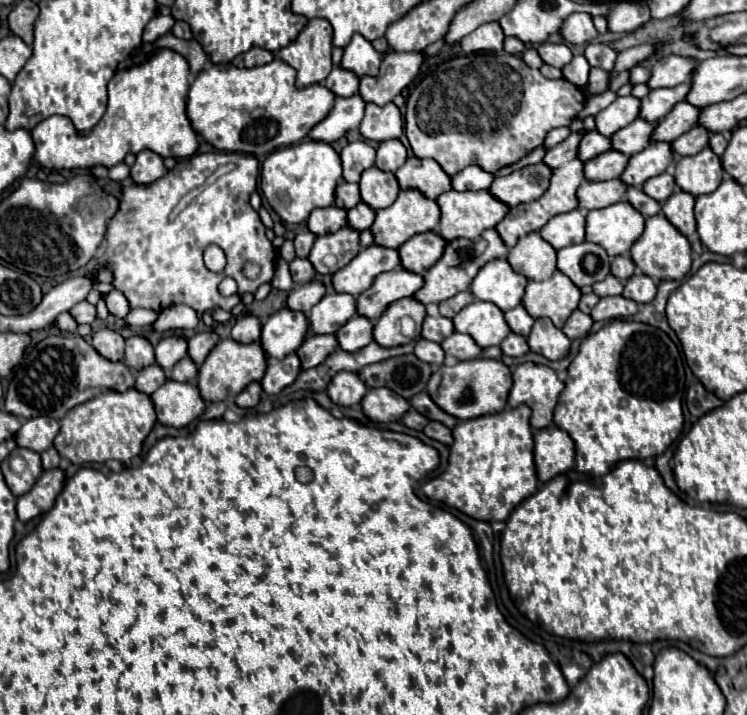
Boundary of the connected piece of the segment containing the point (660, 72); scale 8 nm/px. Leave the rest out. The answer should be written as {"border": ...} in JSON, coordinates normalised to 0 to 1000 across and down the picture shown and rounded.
{"border":[[[886,78],[873,92],[873,109],[867,112],[870,123],[897,123],[913,115],[921,115],[934,92],[934,84],[924,78]]]}

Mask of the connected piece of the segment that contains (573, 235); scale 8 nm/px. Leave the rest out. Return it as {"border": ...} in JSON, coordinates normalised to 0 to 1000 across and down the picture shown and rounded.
{"border":[[[766,294],[763,299],[750,299],[739,305],[726,322],[723,330],[742,347],[750,350],[752,344],[782,338],[782,299],[776,294]]]}

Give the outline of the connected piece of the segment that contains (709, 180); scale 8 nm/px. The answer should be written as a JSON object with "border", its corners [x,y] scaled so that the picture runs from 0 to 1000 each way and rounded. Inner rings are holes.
{"border":[[[942,207],[929,218],[908,221],[902,252],[916,269],[926,274],[940,274],[953,271],[964,260],[967,243],[969,238],[964,221],[950,207]]]}

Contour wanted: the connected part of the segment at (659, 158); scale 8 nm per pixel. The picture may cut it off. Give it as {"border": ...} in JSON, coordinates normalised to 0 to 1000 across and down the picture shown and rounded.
{"border":[[[870,199],[865,210],[843,218],[843,227],[830,246],[841,260],[859,260],[867,249],[884,246],[902,227],[897,199]]]}

